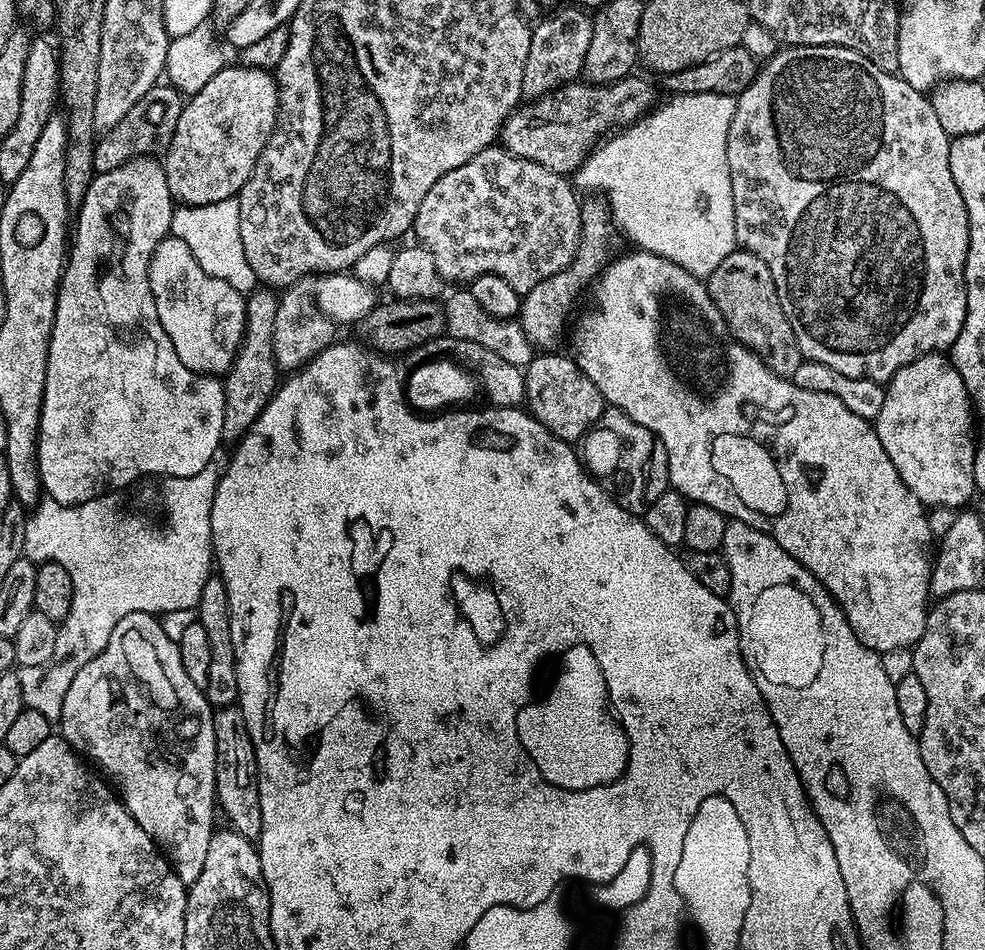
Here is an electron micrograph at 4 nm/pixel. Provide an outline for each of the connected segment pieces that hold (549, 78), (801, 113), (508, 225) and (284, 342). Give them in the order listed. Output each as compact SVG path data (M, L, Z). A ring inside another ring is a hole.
M564 8L553 16L545 15L532 28L530 54L526 58L526 70L522 74L522 90L525 97L544 96L563 84L573 83L583 73L586 50L590 50L592 16L587 11L577 8Z
M833 44L784 46L757 71L752 85L736 96L734 118L730 122L726 158L730 166L730 186L734 190L736 242L743 251L753 252L774 274L782 314L790 318L794 338L798 338L803 359L822 362L846 378L870 378L887 382L902 366L931 352L947 353L966 322L966 254L968 253L968 215L966 202L954 186L950 174L952 140L942 130L931 99L914 90L895 72L878 70L862 54Z
M503 146L487 148L470 158L470 162L458 166L458 170L442 174L442 178L430 186L430 194L426 194L422 206L418 206L414 233L420 239L417 241L434 254L438 274L449 285L468 286L479 276L494 274L506 278L516 292L529 292L543 280L566 271L576 257L582 204L576 201L577 189L570 180L568 185L568 180L567 175L518 158Z
M305 278L278 296L278 314L274 316L274 358L281 373L291 374L300 371L308 361L326 350L337 339L337 325L316 305L316 294L311 279Z

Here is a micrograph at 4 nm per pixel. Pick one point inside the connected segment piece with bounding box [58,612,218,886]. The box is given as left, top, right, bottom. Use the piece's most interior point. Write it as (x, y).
(132, 709)

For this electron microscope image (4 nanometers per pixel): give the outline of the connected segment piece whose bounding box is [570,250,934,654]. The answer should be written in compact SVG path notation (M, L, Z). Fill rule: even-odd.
M631 250L625 256L617 255L596 277L591 285L592 301L588 309L577 315L576 329L571 329L571 355L576 365L598 386L605 401L611 407L622 410L638 426L646 426L656 435L656 439L664 444L668 455L668 483L675 491L680 492L689 501L706 506L714 506L726 518L741 520L763 528L769 536L773 536L818 582L828 591L833 600L840 605L844 617L850 622L856 637L878 653L886 653L899 648L911 649L922 638L924 627L928 625L930 611L930 593L932 591L932 565L934 563L934 537L930 534L928 514L925 505L902 482L898 470L894 470L894 462L890 462L890 454L882 450L882 442L878 442L875 427L864 420L854 410L850 410L843 402L838 402L834 394L818 394L818 390L802 390L802 386L792 383L791 379L771 372L750 349L728 335L728 327L708 293L707 283L701 277L682 270L674 262L662 258L653 252Z

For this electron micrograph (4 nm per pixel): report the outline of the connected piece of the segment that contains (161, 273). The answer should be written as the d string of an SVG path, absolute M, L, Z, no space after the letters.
M171 234L154 250L150 262L150 290L158 306L162 330L170 334L178 358L190 370L219 377L234 362L244 337L245 293L206 274L198 266L190 246Z

